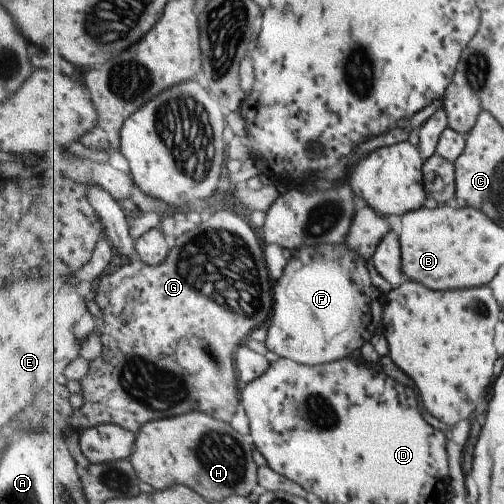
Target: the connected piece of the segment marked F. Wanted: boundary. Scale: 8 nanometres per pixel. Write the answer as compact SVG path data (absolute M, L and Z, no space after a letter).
M346 244L294 249L284 272L275 288L275 314L269 336L265 339L267 349L279 357L287 357L306 365L327 364L351 356L375 334L384 334L386 295L373 284L367 261Z

